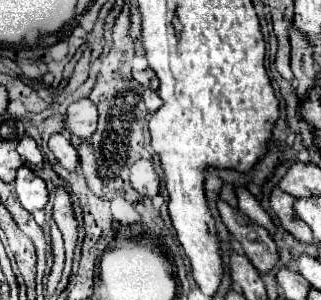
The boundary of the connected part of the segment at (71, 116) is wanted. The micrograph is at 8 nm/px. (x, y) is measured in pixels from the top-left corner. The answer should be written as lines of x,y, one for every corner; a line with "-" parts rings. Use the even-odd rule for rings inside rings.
82,98
74,104
70,104
70,108
64,116
64,132
68,136
76,136
84,142
94,134
96,122
98,122
96,106
88,98

